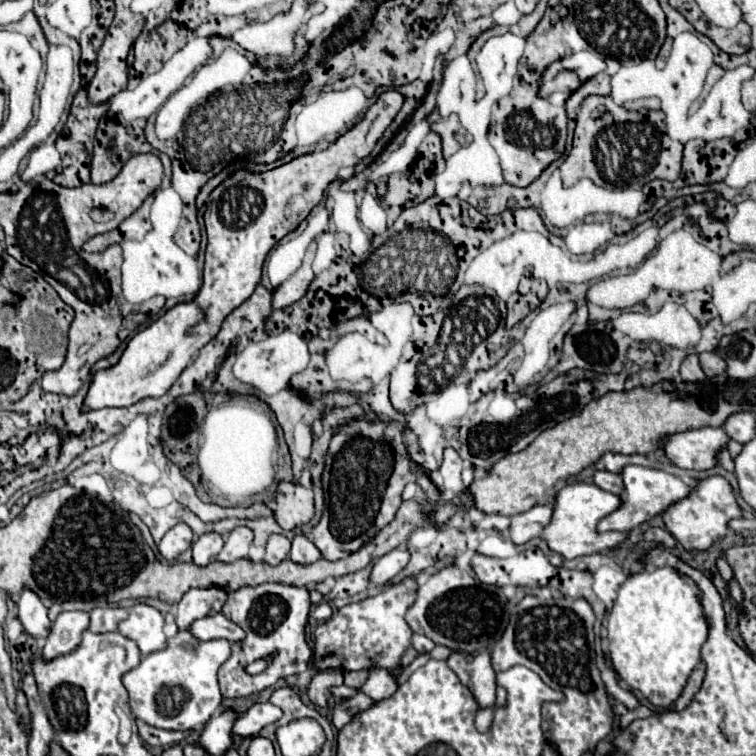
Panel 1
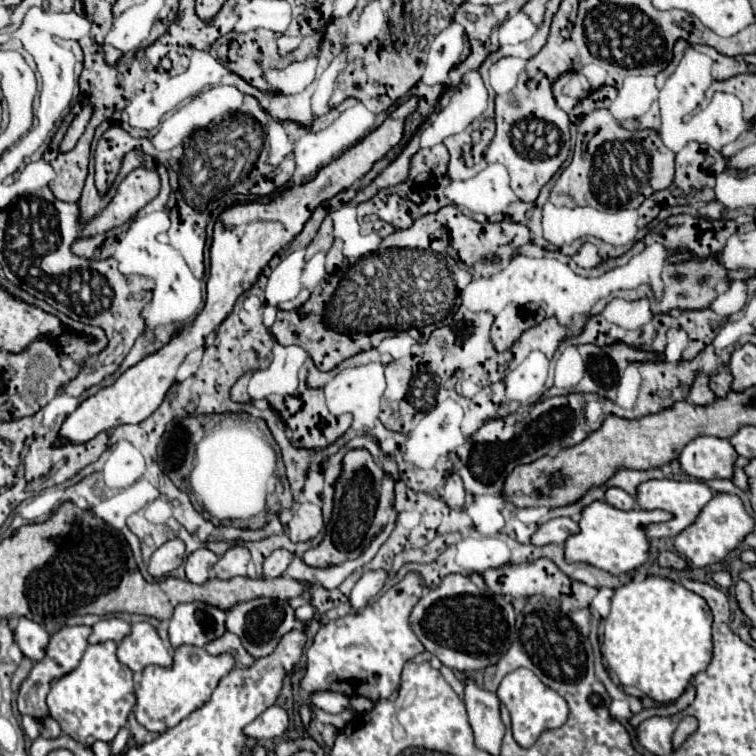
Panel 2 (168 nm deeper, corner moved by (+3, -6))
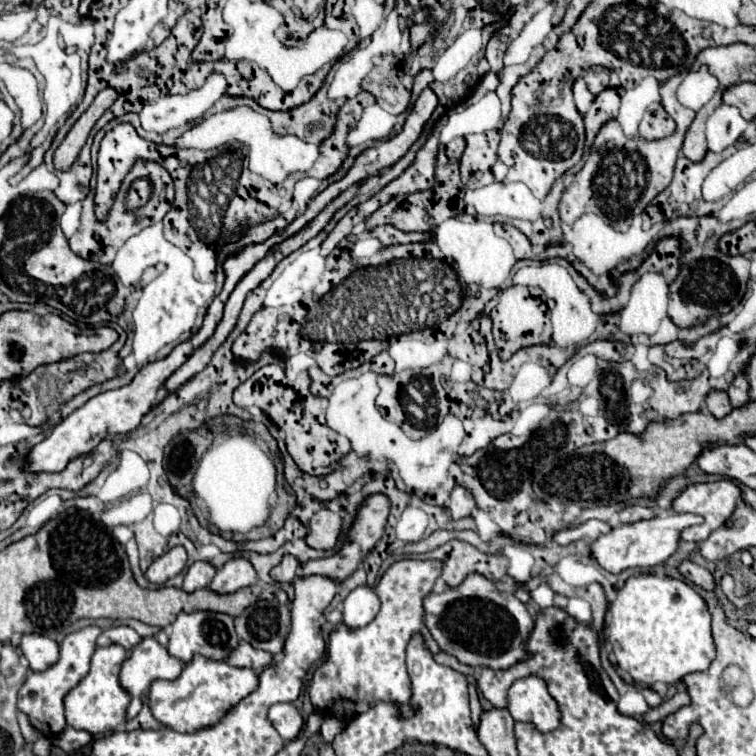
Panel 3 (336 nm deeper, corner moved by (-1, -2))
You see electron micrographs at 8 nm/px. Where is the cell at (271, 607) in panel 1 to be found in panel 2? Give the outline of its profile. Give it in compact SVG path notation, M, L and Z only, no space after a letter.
M255 598L255 600L249 600L249 602L241 602L233 610L227 612L227 630L241 638L245 650L253 658L261 658L261 656L267 656L267 654L271 654L275 650L281 636L285 636L287 632L303 626L299 620L295 620L293 612L295 610L289 606L287 600Z

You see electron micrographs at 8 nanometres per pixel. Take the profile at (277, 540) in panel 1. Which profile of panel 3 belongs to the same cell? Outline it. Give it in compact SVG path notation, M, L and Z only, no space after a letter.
M287 554L287 556L283 556L283 560L271 570L271 578L277 580L277 582L291 582L293 576L297 574L297 566L299 566L299 562L295 560L295 556Z

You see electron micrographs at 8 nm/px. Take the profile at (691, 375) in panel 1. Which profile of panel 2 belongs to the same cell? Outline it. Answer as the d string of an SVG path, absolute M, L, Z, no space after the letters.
M697 374L695 384L691 386L691 392L687 396L687 402L695 406L707 406L711 404L711 400L715 400L715 394L709 388L709 378L705 374Z

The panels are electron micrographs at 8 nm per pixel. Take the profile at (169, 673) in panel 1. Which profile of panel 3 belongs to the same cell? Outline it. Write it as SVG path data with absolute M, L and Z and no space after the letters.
M195 654L191 662L183 664L181 674L175 680L153 680L149 686L149 708L155 720L175 732L195 732L199 728L215 724L219 716L231 704L239 702L257 688L259 680L251 668L229 666L227 662L207 660Z

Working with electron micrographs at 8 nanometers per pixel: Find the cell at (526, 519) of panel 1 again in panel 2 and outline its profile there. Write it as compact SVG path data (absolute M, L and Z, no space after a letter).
M553 518L547 524L543 524L531 538L531 544L545 546L545 544L563 544L571 532L575 532L579 524L571 518Z

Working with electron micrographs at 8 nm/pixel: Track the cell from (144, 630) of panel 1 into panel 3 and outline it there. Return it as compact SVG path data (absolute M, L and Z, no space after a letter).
M145 636L137 646L131 648L129 658L121 666L121 684L131 692L131 704L127 708L127 720L133 720L141 710L141 696L153 680L173 680L181 672L181 662L173 658L155 636Z

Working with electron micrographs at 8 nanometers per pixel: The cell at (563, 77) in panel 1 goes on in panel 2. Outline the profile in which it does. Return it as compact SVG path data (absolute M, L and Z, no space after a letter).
M573 74L573 78L569 80L569 84L565 86L565 94L567 96L573 96L573 98L585 98L591 94L591 86L589 82L585 80L585 76L579 76L579 74Z

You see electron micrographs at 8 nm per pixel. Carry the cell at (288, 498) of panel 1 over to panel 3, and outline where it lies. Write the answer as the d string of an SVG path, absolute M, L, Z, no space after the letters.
M321 508L313 514L313 518L307 524L307 536L305 542L311 548L317 550L331 550L337 542L337 536L341 532L341 516L331 512L329 508Z

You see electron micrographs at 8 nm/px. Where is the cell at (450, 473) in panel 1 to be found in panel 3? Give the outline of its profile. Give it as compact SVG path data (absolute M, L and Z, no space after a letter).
M455 486L451 492L451 498L449 498L449 506L447 506L449 514L455 520L459 520L459 518L469 516L473 512L473 508L475 508L475 500L473 500L471 492L463 486Z

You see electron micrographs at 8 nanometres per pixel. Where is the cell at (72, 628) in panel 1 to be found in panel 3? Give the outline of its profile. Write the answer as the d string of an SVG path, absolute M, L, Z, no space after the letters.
M87 626L87 628L77 630L77 632L67 634L61 642L61 656L55 664L51 664L47 670L41 670L41 672L35 672L35 670L27 672L25 684L19 690L19 710L25 712L31 720L31 724L35 728L39 728L47 738L53 738L53 736L61 734L63 728L65 728L63 696L75 684L79 684L79 680L83 680L83 676L87 676L89 658L91 658L91 652L97 648L95 640L97 640L99 632L101 632L101 628Z

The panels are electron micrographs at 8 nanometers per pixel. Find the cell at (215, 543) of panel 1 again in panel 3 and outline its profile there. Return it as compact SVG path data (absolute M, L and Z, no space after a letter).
M193 562L189 568L187 568L187 574L185 574L185 582L183 582L183 590L185 592L193 592L193 590L199 590L199 588L205 588L211 584L213 576L215 576L217 568L211 566L209 562Z

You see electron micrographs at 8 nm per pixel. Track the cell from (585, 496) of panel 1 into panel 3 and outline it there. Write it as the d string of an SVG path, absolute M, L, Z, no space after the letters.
M669 514L665 518L649 518L649 520L637 520L629 524L619 524L613 526L611 532L601 534L595 542L589 544L591 548L591 558L605 568L607 572L619 574L627 568L649 568L655 564L663 564L675 550L679 542L679 532L687 526L701 524L703 518L695 514Z

